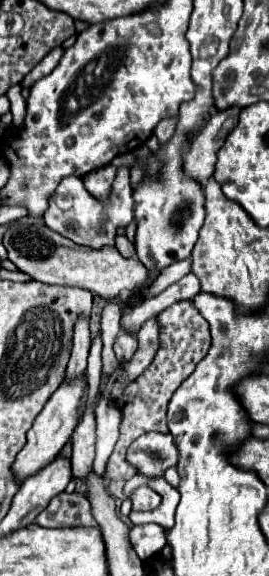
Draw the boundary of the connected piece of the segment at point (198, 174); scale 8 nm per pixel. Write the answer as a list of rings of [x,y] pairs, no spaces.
[[[229,106],[225,110],[217,110],[215,116],[211,116],[211,114],[205,116],[201,130],[195,134],[195,136],[198,134],[199,136],[193,138],[193,146],[185,156],[185,166],[183,166],[185,174],[193,176],[201,184],[207,182],[207,178],[215,170],[217,150],[225,142],[229,132],[237,126],[239,112],[241,112],[241,106]]]

